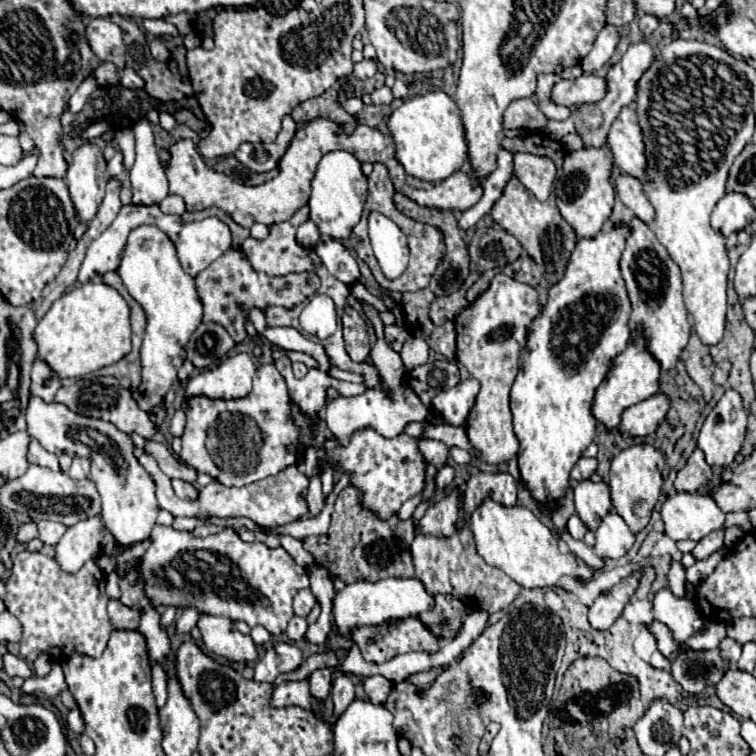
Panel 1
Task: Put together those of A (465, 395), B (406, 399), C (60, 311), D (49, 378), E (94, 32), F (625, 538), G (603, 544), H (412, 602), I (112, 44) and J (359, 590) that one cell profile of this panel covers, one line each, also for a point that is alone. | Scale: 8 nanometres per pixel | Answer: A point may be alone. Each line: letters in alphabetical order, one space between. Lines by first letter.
A
B
C
D
E I
F G
H J

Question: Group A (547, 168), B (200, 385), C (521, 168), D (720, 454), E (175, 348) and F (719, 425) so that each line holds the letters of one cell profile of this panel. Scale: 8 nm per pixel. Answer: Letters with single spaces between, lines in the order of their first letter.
A C
B
D F
E

